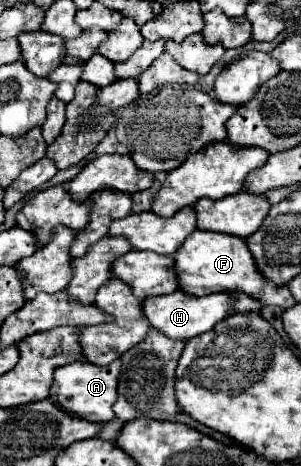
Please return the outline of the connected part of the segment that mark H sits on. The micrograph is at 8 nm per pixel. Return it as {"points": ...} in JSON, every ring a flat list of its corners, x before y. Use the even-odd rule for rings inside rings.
{"points":[[173,292,165,296,151,296,143,300,143,316,147,318,149,326,163,332,167,338,183,340,195,338,207,330,211,330,217,322,225,320,231,314,233,298,229,294,207,294,207,296,187,296,183,292]]}

